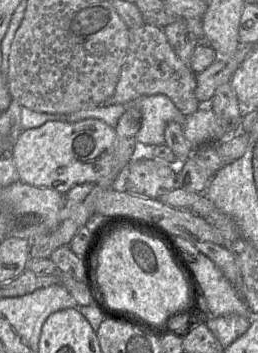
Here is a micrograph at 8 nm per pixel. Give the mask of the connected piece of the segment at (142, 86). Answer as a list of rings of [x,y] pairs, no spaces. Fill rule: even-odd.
[[[144,24],[128,29],[129,44],[113,94],[114,104],[124,104],[140,96],[163,94],[185,116],[198,111],[203,104],[195,97],[195,73],[188,68],[170,46],[163,28]]]

